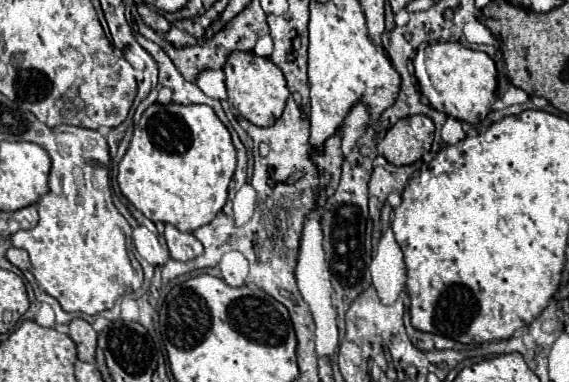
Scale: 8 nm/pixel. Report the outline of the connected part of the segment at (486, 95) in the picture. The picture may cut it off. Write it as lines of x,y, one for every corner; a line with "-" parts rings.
436,42
436,44
426,44
424,48
416,50
416,56
412,60
416,68
416,80
422,96
428,98
430,106
436,108
438,112
444,112
456,120
464,120
468,124
478,124
486,118
490,112
497,93
497,69
494,66
494,60
480,50
472,50
462,46
460,42

